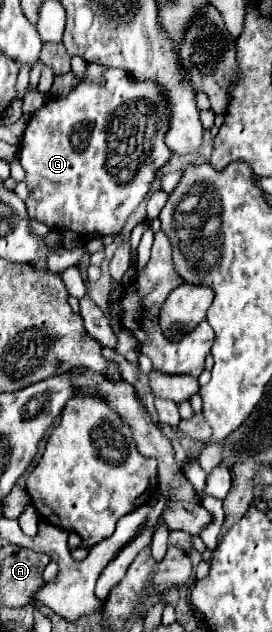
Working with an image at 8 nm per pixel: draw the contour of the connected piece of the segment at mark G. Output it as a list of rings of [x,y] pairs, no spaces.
[[[108,68],[102,86],[80,82],[68,96],[46,100],[46,104],[30,118],[18,146],[18,158],[26,170],[26,184],[30,188],[26,200],[28,216],[50,228],[68,228],[80,236],[118,234],[128,216],[148,196],[156,170],[172,156],[164,144],[168,126],[170,106],[164,88],[152,80],[136,82],[120,68]]]

